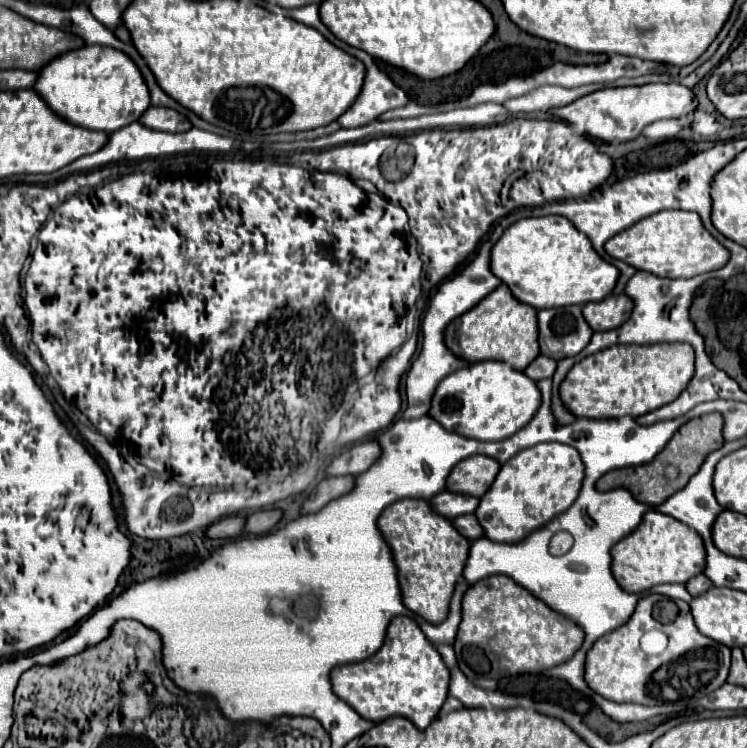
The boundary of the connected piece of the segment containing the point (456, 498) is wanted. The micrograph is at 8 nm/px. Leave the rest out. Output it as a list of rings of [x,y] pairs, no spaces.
[[[443,490],[429,500],[431,508],[449,520],[453,520],[455,516],[461,516],[461,514],[471,514],[477,508],[477,502],[479,502],[479,498],[455,494],[449,490]]]

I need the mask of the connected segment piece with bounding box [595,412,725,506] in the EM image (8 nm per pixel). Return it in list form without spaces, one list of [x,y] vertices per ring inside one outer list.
[[[719,412],[693,418],[675,432],[675,436],[667,442],[667,446],[655,456],[655,460],[651,460],[649,464],[643,464],[643,466],[607,472],[605,476],[601,476],[597,480],[595,488],[599,492],[607,492],[607,490],[623,486],[633,494],[635,500],[649,504],[649,506],[659,506],[661,502],[665,502],[671,494],[675,494],[689,482],[689,478],[699,470],[699,466],[703,464],[707,454],[711,454],[713,450],[723,446],[725,440],[721,436],[721,430],[723,430],[723,416]]]

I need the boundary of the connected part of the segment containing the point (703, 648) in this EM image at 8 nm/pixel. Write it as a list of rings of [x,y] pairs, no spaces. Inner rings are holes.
[[[649,594],[637,602],[633,616],[623,626],[605,634],[591,646],[585,660],[585,682],[603,698],[619,704],[675,704],[683,710],[725,684],[729,662],[731,650],[705,638],[695,628],[687,602]],[[653,628],[665,632],[669,638],[669,646],[659,656],[647,656],[639,648],[639,638]]]

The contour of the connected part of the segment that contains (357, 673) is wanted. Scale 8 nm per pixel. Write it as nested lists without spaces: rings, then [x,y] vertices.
[[[395,616],[387,628],[383,648],[363,662],[333,668],[331,686],[365,720],[383,722],[389,716],[401,716],[425,730],[447,698],[449,672],[421,628],[409,616]]]

